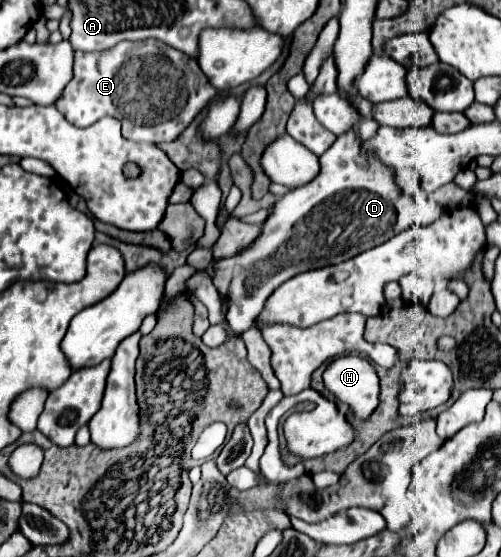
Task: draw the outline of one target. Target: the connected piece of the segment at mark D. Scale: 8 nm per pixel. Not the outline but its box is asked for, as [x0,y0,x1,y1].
[206,126,442,334]

